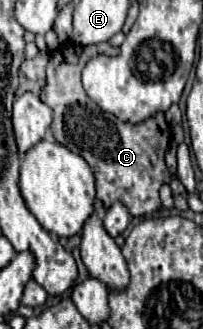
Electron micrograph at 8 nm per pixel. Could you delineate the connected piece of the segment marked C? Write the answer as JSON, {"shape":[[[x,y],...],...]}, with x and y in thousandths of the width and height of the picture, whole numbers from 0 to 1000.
{"shape":[[[488,131],[468,143],[291,143],[241,173],[232,258],[202,271],[202,307],[261,337],[251,404],[271,429],[409,477],[458,514],[478,544],[478,605],[498,605],[527,635],[586,611],[655,660],[714,660],[783,641],[783,574],[813,556],[842,556],[842,532],[813,502],[813,459],[842,429],[842,392],[803,350],[773,350],[764,362],[685,380],[596,374],[567,362],[567,350],[517,343],[468,313],[448,313],[448,301],[429,301],[429,283],[399,258],[399,216],[438,179],[498,161],[586,167],[586,149],[537,143],[537,131]]]}

